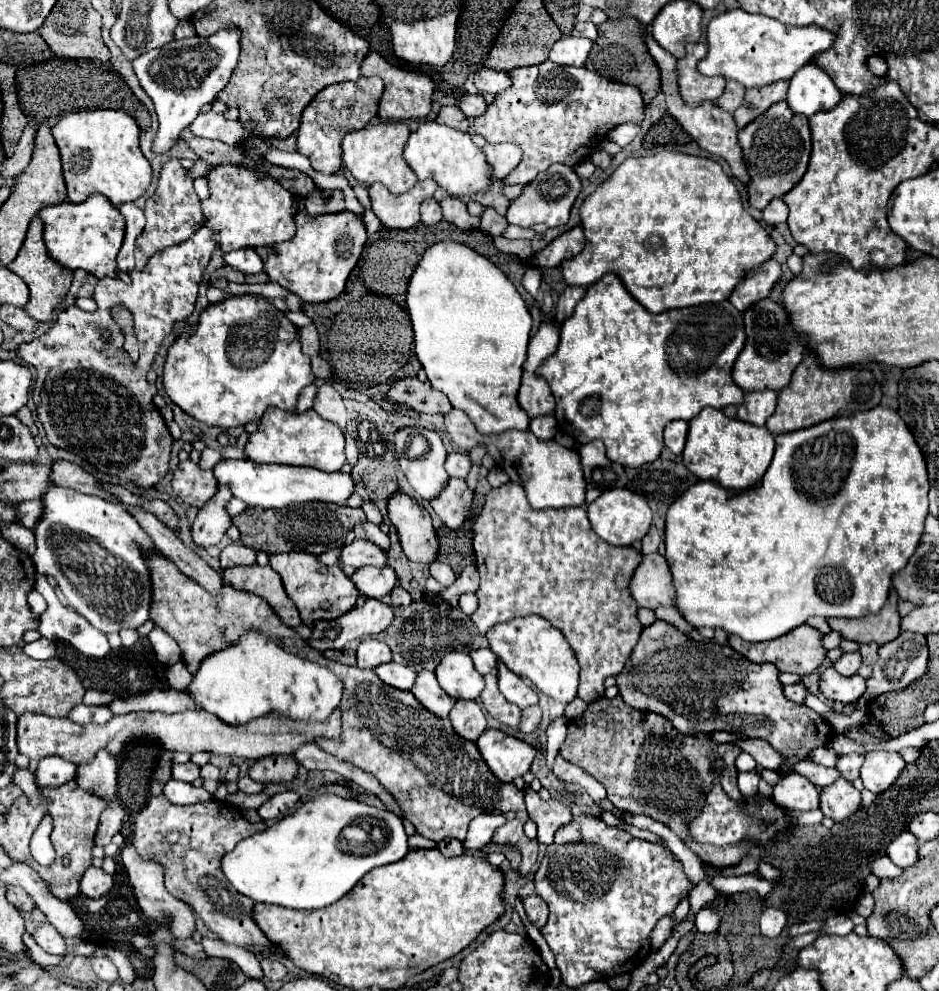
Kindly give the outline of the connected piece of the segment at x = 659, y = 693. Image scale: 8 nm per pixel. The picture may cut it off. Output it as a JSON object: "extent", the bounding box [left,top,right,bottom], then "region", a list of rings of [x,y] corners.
{"extent":[617,621,831,775],"region":[[[655,621],[641,631],[625,669],[617,675],[617,687],[627,705],[663,715],[685,735],[727,731],[765,739],[783,757],[781,775],[793,771],[793,765],[831,739],[831,727],[821,715],[783,695],[783,683],[773,663],[751,663],[719,643],[693,641],[665,621]]]}

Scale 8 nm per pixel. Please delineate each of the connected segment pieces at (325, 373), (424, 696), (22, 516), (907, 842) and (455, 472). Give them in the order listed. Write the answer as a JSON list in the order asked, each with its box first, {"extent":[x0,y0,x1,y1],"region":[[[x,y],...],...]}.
[{"extent":[311,357,331,379],"region":[[[311,357],[311,369],[313,369],[313,375],[315,377],[321,377],[321,379],[327,379],[331,377],[331,367],[325,359],[321,357]]]},{"extent":[413,671,457,719],"region":[[[421,671],[419,677],[417,677],[417,683],[413,687],[413,695],[415,699],[427,709],[431,711],[433,715],[441,717],[441,719],[447,719],[449,717],[449,711],[453,709],[453,705],[457,703],[457,699],[453,701],[451,695],[447,695],[439,683],[437,683],[437,677],[433,671]]]},{"extent":[15,501,43,529],"region":[[[21,501],[15,507],[17,523],[21,523],[27,529],[33,529],[35,523],[39,521],[39,517],[41,517],[41,511],[43,511],[43,505],[39,501]]]},{"extent":[887,831,919,869],"region":[[[903,831],[889,847],[887,847],[887,857],[899,865],[901,869],[905,867],[913,867],[913,863],[917,863],[917,851],[919,851],[919,843],[917,839],[909,833]]]},{"extent":[445,453,471,479],"region":[[[449,453],[447,461],[445,461],[445,469],[447,469],[449,477],[465,479],[471,469],[471,459],[467,453]]]}]

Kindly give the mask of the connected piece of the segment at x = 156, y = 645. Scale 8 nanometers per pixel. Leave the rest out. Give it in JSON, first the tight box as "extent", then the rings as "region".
{"extent":[149,627,181,666],"region":[[[155,627],[149,633],[149,641],[151,642],[155,655],[157,655],[158,661],[161,661],[161,663],[165,663],[166,666],[171,666],[181,661],[181,650],[176,641],[173,641],[159,627]]]}

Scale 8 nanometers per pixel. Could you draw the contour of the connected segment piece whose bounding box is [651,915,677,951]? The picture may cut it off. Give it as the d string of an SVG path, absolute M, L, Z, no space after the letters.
M669 915L669 917L665 917L665 919L661 919L659 923L657 923L657 927L653 929L653 935L651 935L651 945L653 945L653 951L659 951L661 947L663 947L663 943L667 941L667 937L673 933L673 929L675 929L675 921L673 921L673 917Z

